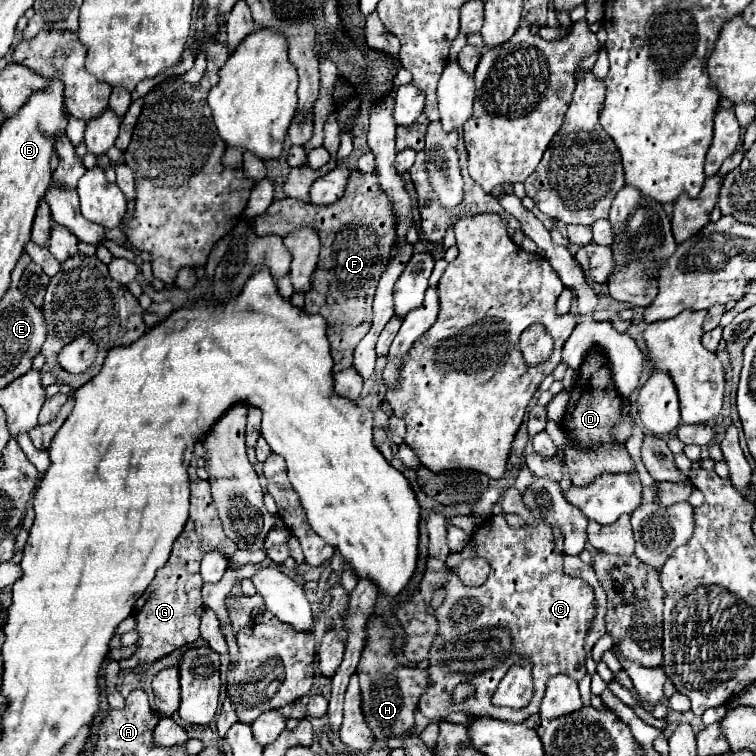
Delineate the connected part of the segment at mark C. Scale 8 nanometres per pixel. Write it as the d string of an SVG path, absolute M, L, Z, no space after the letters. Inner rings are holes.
M506 488L498 502L502 506L502 514L492 516L490 520L486 520L484 526L464 546L464 550L456 552L456 554L450 554L448 560L446 560L446 564L454 570L462 560L468 560L470 556L482 556L488 562L492 562L492 572L490 572L490 578L482 586L476 586L476 588L462 584L462 580L454 572L448 578L448 582L444 584L448 594L446 594L442 606L434 612L434 616L438 618L440 628L438 628L438 636L432 644L432 650L428 654L428 660L430 660L430 668L428 668L430 686L428 686L428 692L418 702L418 710L428 720L434 720L434 722L446 718L448 714L464 712L464 714L476 714L476 716L486 714L486 716L492 716L496 720L518 724L518 722L526 720L530 714L538 712L540 702L544 698L546 682L552 676L566 674L574 680L582 680L586 676L584 636L586 636L586 632L590 628L590 622L594 618L594 592L592 592L592 588L584 580L564 574L562 554L554 552L552 528L546 526L546 524L536 522L530 516L530 512L522 504L522 496L516 488ZM510 512L518 512L518 516L526 522L526 526L516 528L516 530L510 528L506 524L506 518L504 518ZM522 652L524 652L524 658L532 660L534 696L532 696L530 704L524 706L524 708L496 708L496 706L492 706L490 698L492 698L498 682L504 678L508 668L522 658ZM460 682L472 682L476 686L476 696L466 700L466 702L452 704L450 694L452 694L454 686L460 684Z

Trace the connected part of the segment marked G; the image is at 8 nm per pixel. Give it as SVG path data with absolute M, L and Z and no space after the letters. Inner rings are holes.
M190 478L190 520L194 522L192 532L182 532L176 538L176 544L172 548L168 564L160 568L152 584L146 588L146 592L140 596L140 600L134 606L134 616L138 620L136 630L140 632L138 648L128 658L122 660L122 668L136 668L140 662L154 662L166 654L170 654L174 648L180 648L184 644L194 642L200 636L200 616L204 610L202 602L202 578L200 578L200 560L208 552L222 552L222 556L230 558L238 548L236 544L224 536L220 518L212 506L210 498L210 486L206 480Z

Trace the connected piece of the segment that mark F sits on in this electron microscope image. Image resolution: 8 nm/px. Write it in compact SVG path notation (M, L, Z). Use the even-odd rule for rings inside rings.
M352 170L350 178L348 178L348 186L342 194L340 200L336 200L330 206L314 206L314 204L304 204L300 200L292 200L292 198L284 198L284 200L276 200L270 204L270 208L252 220L252 230L258 236L266 236L266 234L278 234L282 238L288 236L288 230L296 230L296 228L312 228L318 232L320 242L322 242L322 250L320 250L320 262L318 262L318 270L312 276L312 290L306 294L306 314L320 314L326 318L328 322L328 342L332 348L332 358L334 358L334 368L332 372L342 372L346 368L352 366L352 352L354 346L360 342L360 338L364 336L364 332L368 332L370 322L372 322L372 296L376 292L376 284L384 272L384 268L388 266L388 258L390 258L390 246L394 242L394 220L392 220L392 204L390 200L384 196L380 184L378 184L378 176L376 174L362 174L360 170Z

